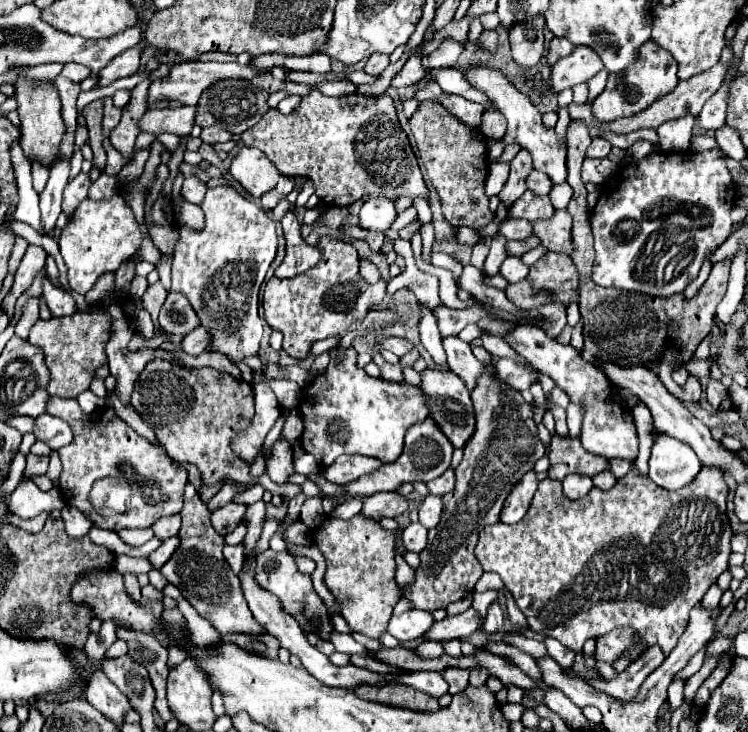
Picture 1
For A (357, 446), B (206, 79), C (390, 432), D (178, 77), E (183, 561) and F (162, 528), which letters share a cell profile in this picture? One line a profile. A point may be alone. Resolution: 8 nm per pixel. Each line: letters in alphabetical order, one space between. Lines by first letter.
A C
B D
E
F

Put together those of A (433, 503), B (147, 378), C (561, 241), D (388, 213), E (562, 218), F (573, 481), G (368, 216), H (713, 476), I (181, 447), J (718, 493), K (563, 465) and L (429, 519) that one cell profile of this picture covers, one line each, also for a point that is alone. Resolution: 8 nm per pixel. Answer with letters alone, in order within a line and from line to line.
A L
B I
C E
D G
F
H J
K

